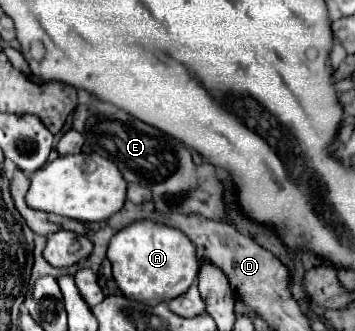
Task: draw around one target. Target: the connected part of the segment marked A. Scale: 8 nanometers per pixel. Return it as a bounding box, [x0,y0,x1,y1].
[108,220,200,306]

